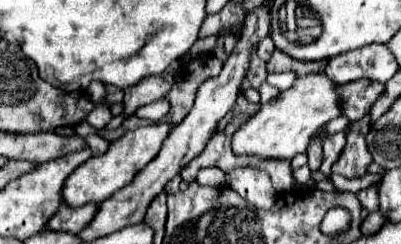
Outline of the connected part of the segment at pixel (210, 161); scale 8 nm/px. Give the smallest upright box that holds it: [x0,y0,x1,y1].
[181,115,247,183]

